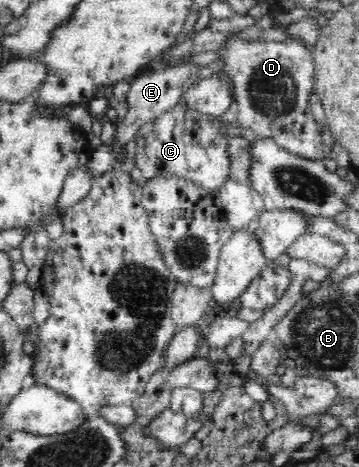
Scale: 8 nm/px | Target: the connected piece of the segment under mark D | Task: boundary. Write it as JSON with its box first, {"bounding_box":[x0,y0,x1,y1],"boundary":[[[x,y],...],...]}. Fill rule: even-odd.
{"bounding_box":[215,38,326,162],"boundary":[[[230,38],[229,43],[220,46],[218,60],[222,62],[222,70],[215,73],[216,79],[222,79],[228,83],[228,91],[232,97],[231,104],[236,106],[238,113],[234,120],[242,129],[254,130],[258,136],[272,138],[278,145],[291,154],[300,156],[305,160],[322,162],[326,151],[321,140],[321,125],[316,121],[310,108],[310,90],[312,80],[310,76],[315,74],[315,62],[312,49],[297,38],[288,38],[282,42],[250,42],[240,38]]]}

